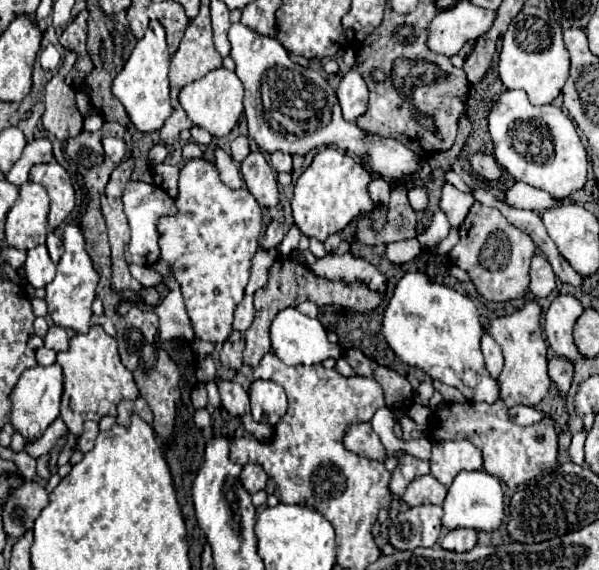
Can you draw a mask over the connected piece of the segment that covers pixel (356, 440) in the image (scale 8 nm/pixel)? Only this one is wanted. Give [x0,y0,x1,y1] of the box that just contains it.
[343,422,387,462]

